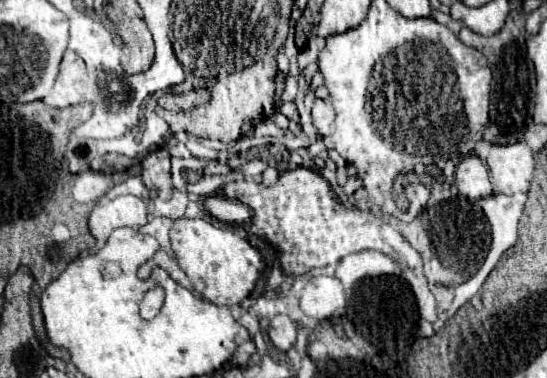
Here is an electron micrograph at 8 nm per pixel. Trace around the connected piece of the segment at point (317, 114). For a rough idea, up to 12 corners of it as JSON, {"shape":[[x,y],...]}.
{"shape":[[317,98],[311,110],[313,126],[321,136],[335,130],[335,110]]}

